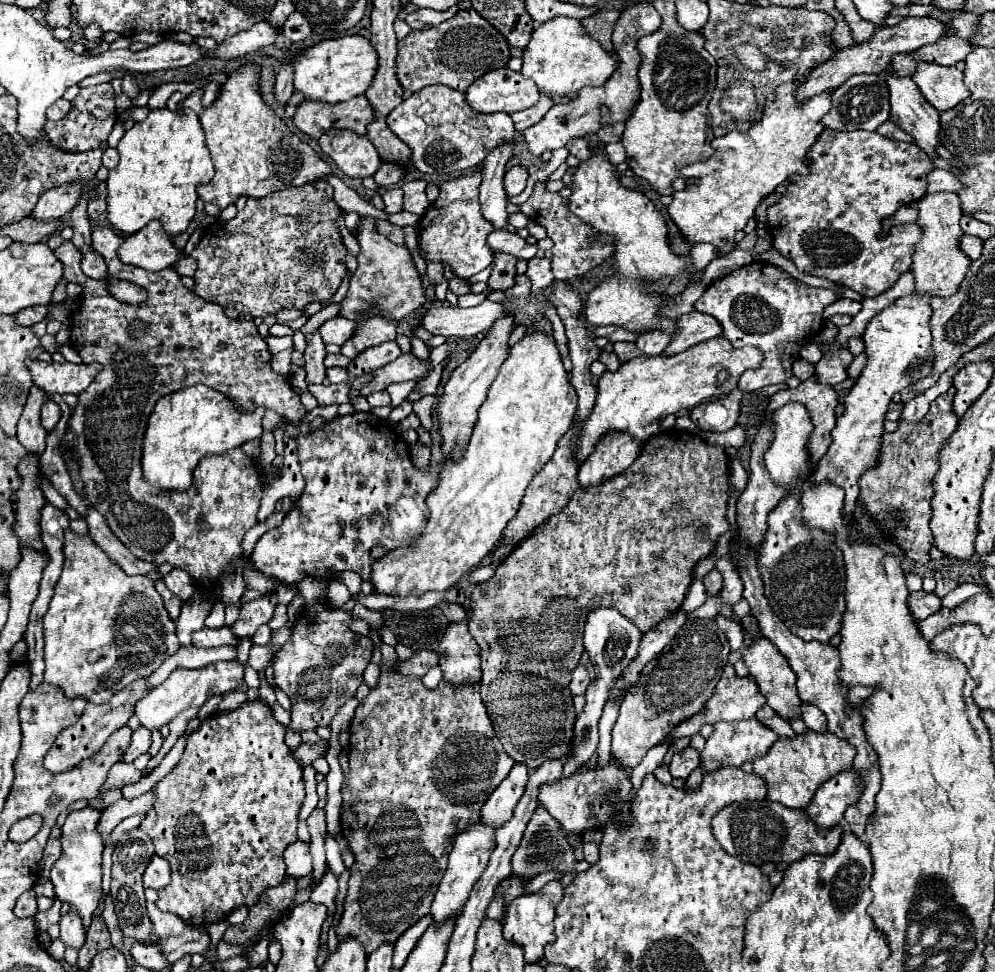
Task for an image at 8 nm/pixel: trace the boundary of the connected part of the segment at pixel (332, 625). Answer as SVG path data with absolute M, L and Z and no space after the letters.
M312 576L302 578L298 590L304 596L304 610L298 614L290 640L278 650L274 660L274 682L292 700L290 730L306 732L318 726L328 726L338 708L356 694L362 682L362 672L372 658L374 644L368 636L350 630L352 612L332 608L324 600L328 580Z

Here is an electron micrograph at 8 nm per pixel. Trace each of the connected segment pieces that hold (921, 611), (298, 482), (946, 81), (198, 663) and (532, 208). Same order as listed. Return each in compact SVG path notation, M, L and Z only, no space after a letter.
M920 590L920 592L914 592L914 594L910 596L908 604L910 604L910 610L914 612L914 616L916 616L918 620L924 620L924 618L928 618L930 614L934 614L934 612L940 610L942 600L940 600L934 592L924 592L924 590Z
M292 438L286 442L286 450L284 450L284 468L282 468L282 476L278 480L270 480L264 496L262 496L262 504L260 504L260 512L258 512L258 522L266 522L266 518L274 512L274 506L280 498L284 496L292 496L292 500L298 500L304 492L304 478L300 474L300 464L298 464L298 444L292 444Z
M918 62L912 80L938 112L946 112L970 96L970 90L964 88L962 76L964 74L956 66Z
M190 646L190 648L180 648L174 656L166 658L162 662L162 666L150 674L150 678L144 678L144 680L148 682L148 690L152 690L158 684L162 684L172 674L172 670L176 670L176 668L202 668L210 662L228 660L228 658L236 658L236 646L220 646L220 648Z
M537 182L532 196L518 206L530 220L542 224L548 230L548 236L554 240L552 248L552 272L556 280L580 280L590 274L596 266L600 266L614 248L610 248L610 240L598 240L590 244L590 226L582 224L568 208L566 200L558 192L546 192L546 184Z

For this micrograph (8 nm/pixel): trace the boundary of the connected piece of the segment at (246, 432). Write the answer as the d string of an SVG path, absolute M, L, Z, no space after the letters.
M190 386L164 396L150 414L148 428L144 432L140 462L144 482L160 488L162 492L190 490L200 458L208 454L226 454L232 448L240 448L244 442L260 438L264 432L264 414L265 408L242 414L220 392L204 386Z

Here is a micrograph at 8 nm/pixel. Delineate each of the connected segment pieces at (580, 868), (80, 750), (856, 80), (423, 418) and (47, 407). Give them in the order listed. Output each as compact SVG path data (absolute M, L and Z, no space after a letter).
M538 806L524 830L524 836L520 840L520 846L516 848L516 852L512 854L512 874L516 874L518 878L530 880L542 872L584 872L586 868L590 868L588 862L578 862L574 858L574 850L570 848L570 842L566 840L566 832L560 826L560 822L550 816L550 812L544 806Z
M136 680L136 682L132 682L130 686L126 686L122 692L114 694L110 702L90 704L90 708L86 708L86 712L80 716L80 720L78 720L74 726L70 726L70 728L66 728L66 730L62 730L62 732L58 734L58 738L54 740L52 748L48 750L48 754L46 754L46 758L44 758L44 768L50 770L50 772L64 772L64 770L70 770L70 768L74 768L76 764L80 764L84 758L92 756L98 748L102 748L102 744L108 740L108 736L110 736L114 730L126 726L128 718L132 716L134 704L136 704L146 692L148 692L148 690L146 690L144 680Z
M862 74L852 76L840 88L836 88L830 96L832 108L822 116L822 124L830 130L876 130L880 124L888 120L890 104L888 104L888 88L882 76Z
M422 396L422 400L418 398L412 406L414 406L414 414L420 418L420 422L422 422L422 428L424 430L428 430L430 432L430 428L432 428L432 424L434 424L434 420L432 420L432 408L434 408L434 404L436 404L436 396Z
M48 400L44 406L42 406L42 412L40 412L40 418L42 418L42 426L46 430L52 430L58 420L60 420L60 406L54 402L54 400Z

